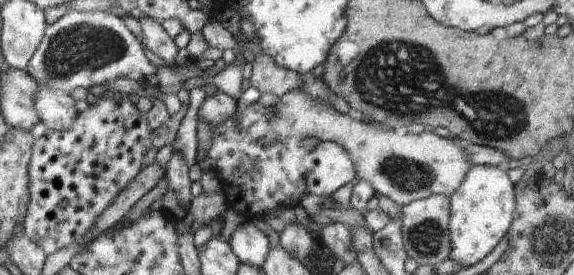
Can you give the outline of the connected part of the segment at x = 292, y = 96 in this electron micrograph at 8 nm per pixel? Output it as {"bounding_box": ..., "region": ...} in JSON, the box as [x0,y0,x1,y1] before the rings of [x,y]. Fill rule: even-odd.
{"bounding_box":[269,90,472,208],"region":[[[300,90],[281,96],[271,109],[273,117],[269,125],[275,141],[281,137],[313,137],[319,142],[337,143],[353,161],[356,181],[369,183],[377,196],[389,197],[398,208],[431,195],[450,197],[461,187],[465,173],[472,167],[467,153],[455,141],[441,138],[434,132],[413,135],[400,129],[387,130],[385,125],[374,127],[359,120],[355,114],[344,114],[331,104],[313,101]]]}

